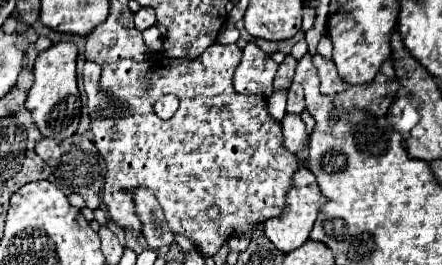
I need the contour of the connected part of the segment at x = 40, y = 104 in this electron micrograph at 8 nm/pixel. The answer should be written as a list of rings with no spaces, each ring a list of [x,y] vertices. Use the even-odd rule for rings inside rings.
[[[73,43],[51,45],[47,51],[39,53],[35,61],[35,67],[33,67],[35,81],[29,89],[25,107],[31,111],[33,123],[39,127],[43,137],[63,141],[77,131],[81,99],[79,99],[79,89],[77,89],[75,61],[77,61],[77,47]]]

